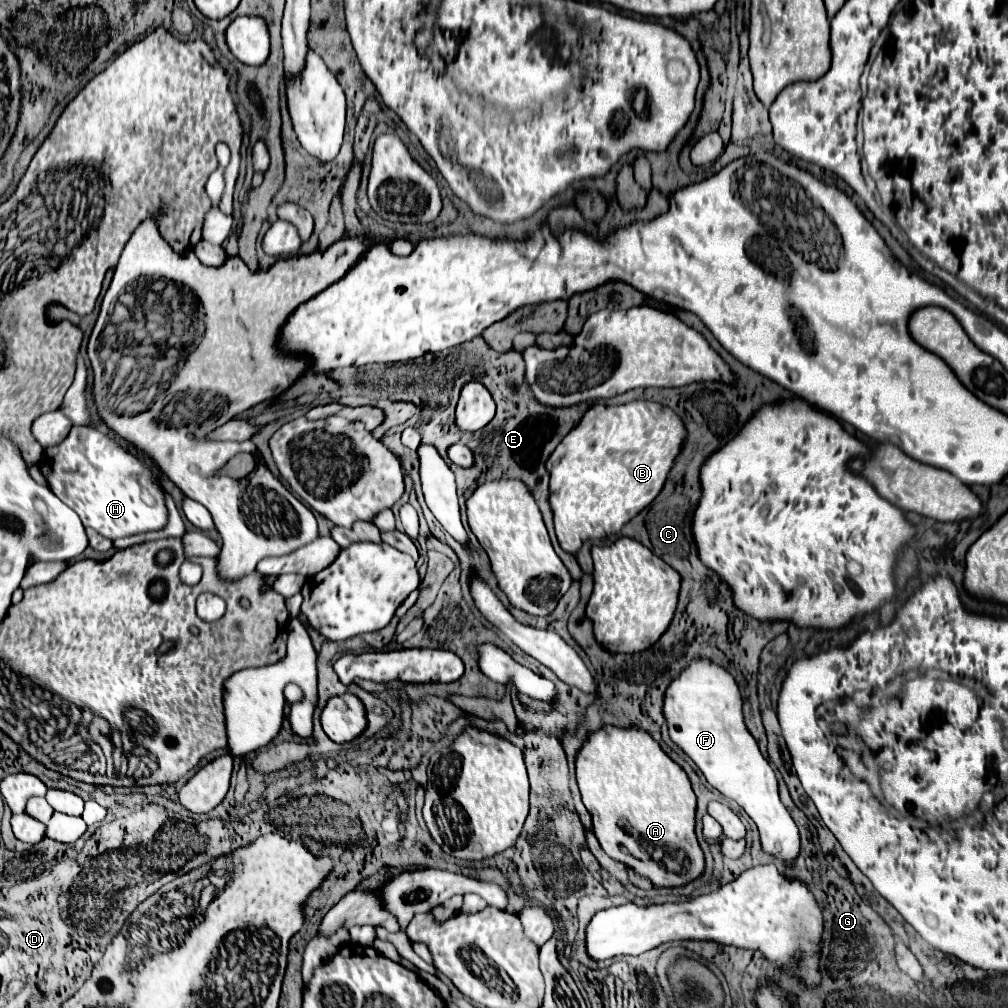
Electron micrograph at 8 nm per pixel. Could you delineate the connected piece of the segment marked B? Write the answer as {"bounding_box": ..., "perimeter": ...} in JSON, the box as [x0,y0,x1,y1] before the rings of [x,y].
{"bounding_box":[548,400,686,554],"perimeter":[[[636,400],[622,406],[594,404],[548,458],[550,506],[560,546],[574,554],[584,540],[622,530],[662,490],[686,430],[668,406]]]}

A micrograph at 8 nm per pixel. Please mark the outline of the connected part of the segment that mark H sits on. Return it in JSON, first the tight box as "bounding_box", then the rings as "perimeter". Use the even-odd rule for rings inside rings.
{"bounding_box":[40,426,168,540],"perimeter":[[[74,426],[62,444],[44,452],[40,468],[52,492],[80,516],[84,526],[94,528],[110,540],[166,526],[168,510],[158,488],[160,482],[152,470],[122,444],[116,444],[94,428]],[[68,470],[78,470],[82,474],[78,484],[68,484],[68,476],[62,476]]]}

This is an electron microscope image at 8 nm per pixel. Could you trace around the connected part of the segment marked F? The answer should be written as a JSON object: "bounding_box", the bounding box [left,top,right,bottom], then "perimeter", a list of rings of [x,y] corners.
{"bounding_box":[662,658,800,868],"perimeter":[[[694,658],[666,688],[662,714],[670,740],[694,760],[718,792],[738,802],[756,822],[764,852],[776,856],[784,868],[790,866],[800,852],[798,828],[780,800],[774,768],[762,756],[758,742],[744,724],[742,696],[732,674],[708,658]]]}

